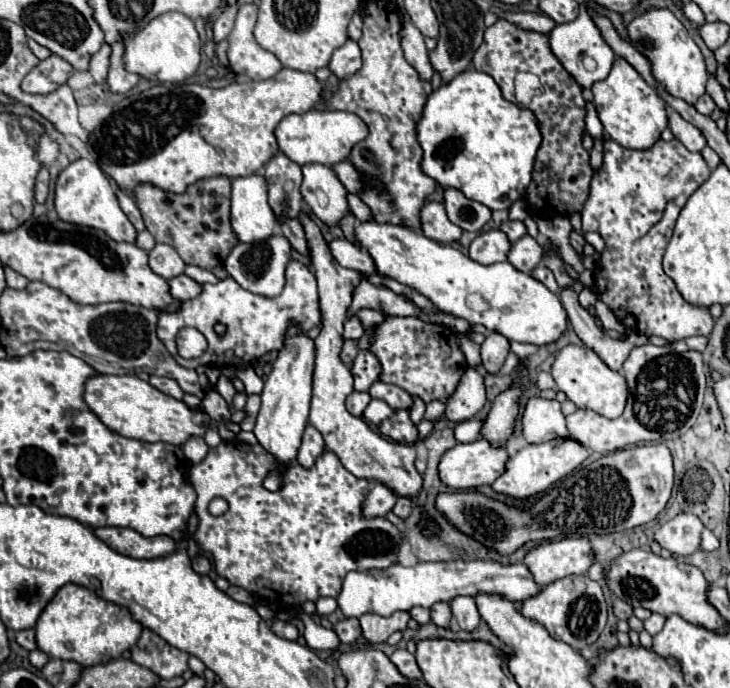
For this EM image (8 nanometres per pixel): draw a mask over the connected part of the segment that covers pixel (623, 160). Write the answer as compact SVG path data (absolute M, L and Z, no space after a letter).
M604 139L604 163L592 177L590 197L582 209L582 231L594 231L606 243L594 287L628 329L658 335L670 343L692 335L710 335L714 319L708 309L686 303L674 281L662 271L662 255L674 223L690 195L708 177L710 169L704 157L688 151L678 139L660 139L644 151L626 149L612 139Z

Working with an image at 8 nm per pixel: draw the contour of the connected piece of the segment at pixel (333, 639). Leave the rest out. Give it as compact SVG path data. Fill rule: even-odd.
M288 608L297 619L305 625L304 638L310 649L336 649L338 647L338 637L334 635L332 629L324 629L318 623L312 621L312 617L293 608Z

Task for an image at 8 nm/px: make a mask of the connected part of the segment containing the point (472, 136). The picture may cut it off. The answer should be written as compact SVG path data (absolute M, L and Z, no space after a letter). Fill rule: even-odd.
M470 67L430 93L416 123L416 139L422 147L420 167L428 177L442 189L458 189L498 211L524 195L542 137L532 111L506 101L490 75Z

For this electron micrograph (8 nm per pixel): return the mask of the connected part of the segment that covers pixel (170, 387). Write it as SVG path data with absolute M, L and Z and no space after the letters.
M152 375L152 377L150 377L150 383L152 383L158 391L162 391L162 393L166 393L166 395L170 395L170 397L178 399L178 401L182 401L182 397L184 397L182 389L178 387L178 383L174 383L174 379Z

